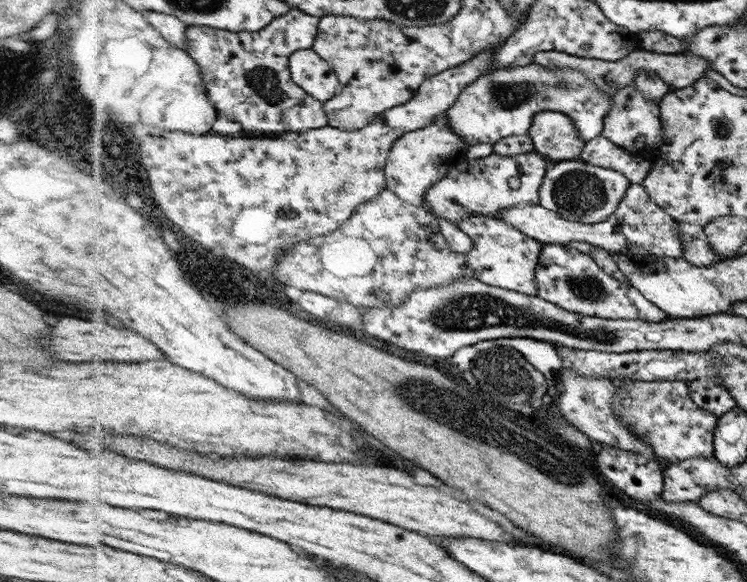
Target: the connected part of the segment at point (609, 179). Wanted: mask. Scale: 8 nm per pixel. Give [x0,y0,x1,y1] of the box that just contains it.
[538,160,630,223]

